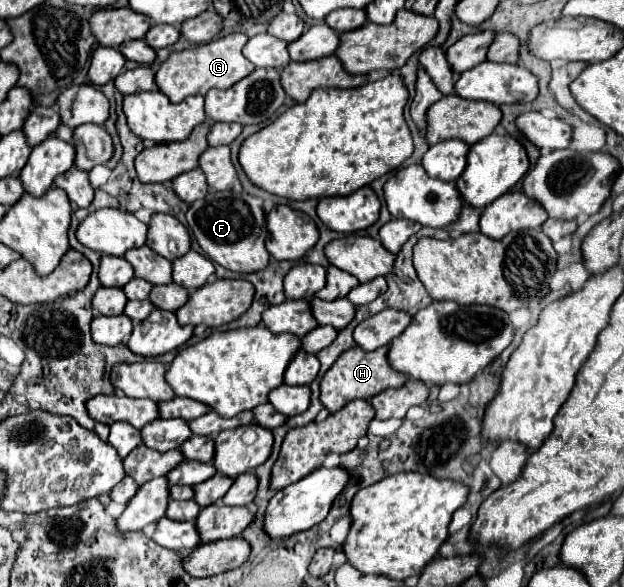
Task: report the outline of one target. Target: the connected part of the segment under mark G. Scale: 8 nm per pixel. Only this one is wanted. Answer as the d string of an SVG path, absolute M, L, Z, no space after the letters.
M227 34L219 40L211 40L207 44L183 50L183 52L173 52L157 70L155 82L159 90L171 100L171 102L181 102L187 96L193 94L207 94L209 88L231 88L235 82L245 78L255 70L255 66L243 56L243 46L249 38L245 34Z

